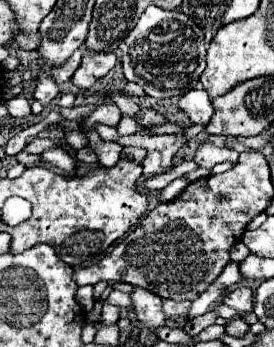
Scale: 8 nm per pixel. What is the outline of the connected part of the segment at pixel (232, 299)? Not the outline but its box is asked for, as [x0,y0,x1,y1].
[223,288,253,314]

